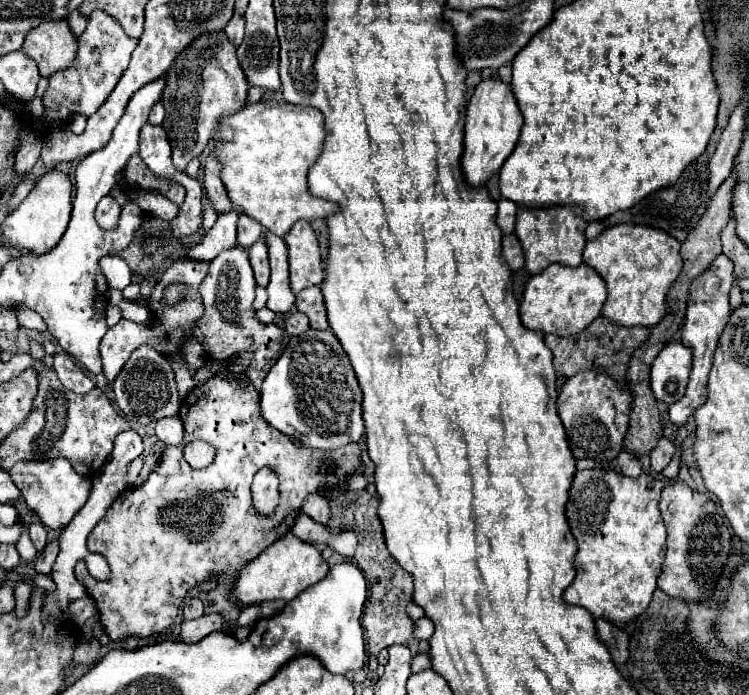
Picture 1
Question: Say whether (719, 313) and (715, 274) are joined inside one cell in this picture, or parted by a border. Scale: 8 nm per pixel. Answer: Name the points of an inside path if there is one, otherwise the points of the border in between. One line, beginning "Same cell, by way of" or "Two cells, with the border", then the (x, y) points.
Same cell, by way of (714, 291)

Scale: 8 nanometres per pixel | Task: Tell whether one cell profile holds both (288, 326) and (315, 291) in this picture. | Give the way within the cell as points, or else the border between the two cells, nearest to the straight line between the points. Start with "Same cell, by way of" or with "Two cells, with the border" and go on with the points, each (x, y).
Two cells, with the border (295, 310), (302, 312), (303, 314), (306, 314), (308, 316), (310, 327)

